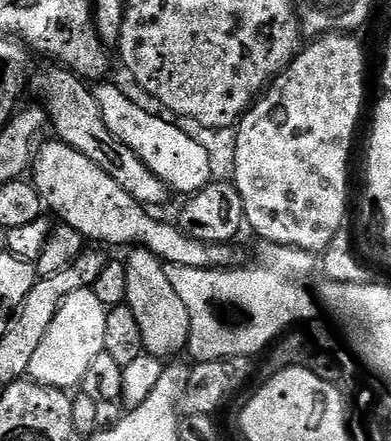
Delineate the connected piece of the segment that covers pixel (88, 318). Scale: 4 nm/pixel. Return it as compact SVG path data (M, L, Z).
M89 288L77 290L77 294L69 294L65 302L57 310L49 330L45 330L45 338L41 338L41 346L33 353L33 362L29 362L27 376L37 384L45 384L50 388L71 390L71 387L82 385L89 366L93 366L93 358L102 354L105 346L105 318L109 308L102 304L97 294Z

